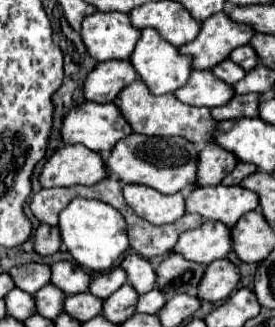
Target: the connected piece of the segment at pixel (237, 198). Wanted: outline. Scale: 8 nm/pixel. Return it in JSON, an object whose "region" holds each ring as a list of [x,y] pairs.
{"region":[[[242,186],[196,188],[184,198],[188,214],[200,214],[204,220],[216,220],[228,228],[246,212],[258,208],[258,198]]]}

